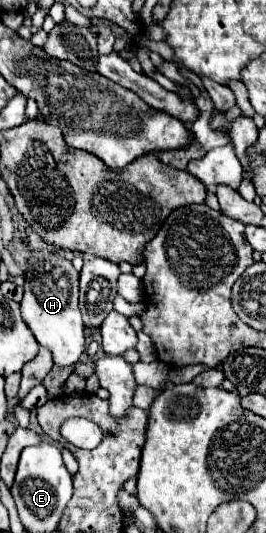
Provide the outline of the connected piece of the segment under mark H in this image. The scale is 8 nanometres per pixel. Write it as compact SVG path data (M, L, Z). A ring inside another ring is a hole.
M45 244L45 248L29 250L21 314L25 324L37 338L37 342L53 352L53 362L57 366L73 366L85 352L85 334L83 334L85 326L81 320L81 312L77 308L79 272L73 268L71 260L65 258L59 250L57 252L49 250L55 248Z

